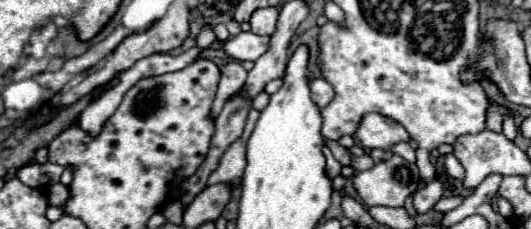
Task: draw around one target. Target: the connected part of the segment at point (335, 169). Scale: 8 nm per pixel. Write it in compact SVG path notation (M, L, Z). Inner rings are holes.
M324 148L324 156L326 156L326 176L328 176L328 180L334 180L336 176L340 176L342 164L332 156L332 152L328 148Z

